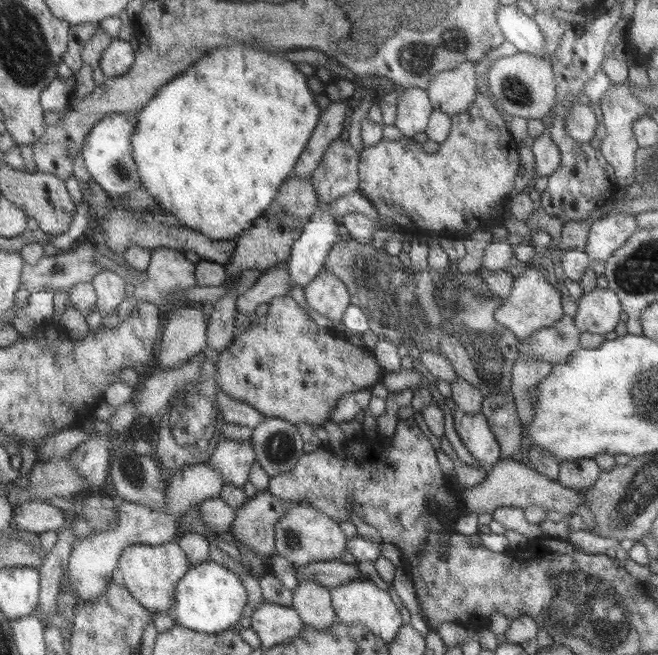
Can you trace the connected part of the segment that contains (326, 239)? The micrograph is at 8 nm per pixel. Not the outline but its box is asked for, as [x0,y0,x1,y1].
[286,212,341,290]

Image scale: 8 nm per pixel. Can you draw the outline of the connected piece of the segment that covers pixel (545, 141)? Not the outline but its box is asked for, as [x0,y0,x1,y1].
[532,113,561,176]

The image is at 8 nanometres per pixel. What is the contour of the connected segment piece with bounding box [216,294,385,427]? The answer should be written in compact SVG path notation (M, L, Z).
M290 294L274 297L268 302L266 315L260 317L258 322L252 322L249 330L237 331L228 348L219 352L217 360L216 382L224 393L254 407L266 419L284 419L294 425L323 427L325 422L331 421L330 414L346 393L370 388L385 376L376 356L366 352L366 347L358 348L357 345L350 344L349 340L336 338L332 329L312 322Z

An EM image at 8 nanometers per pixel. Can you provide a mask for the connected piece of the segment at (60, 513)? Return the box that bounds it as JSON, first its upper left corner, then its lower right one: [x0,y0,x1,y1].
[13,499,66,535]

